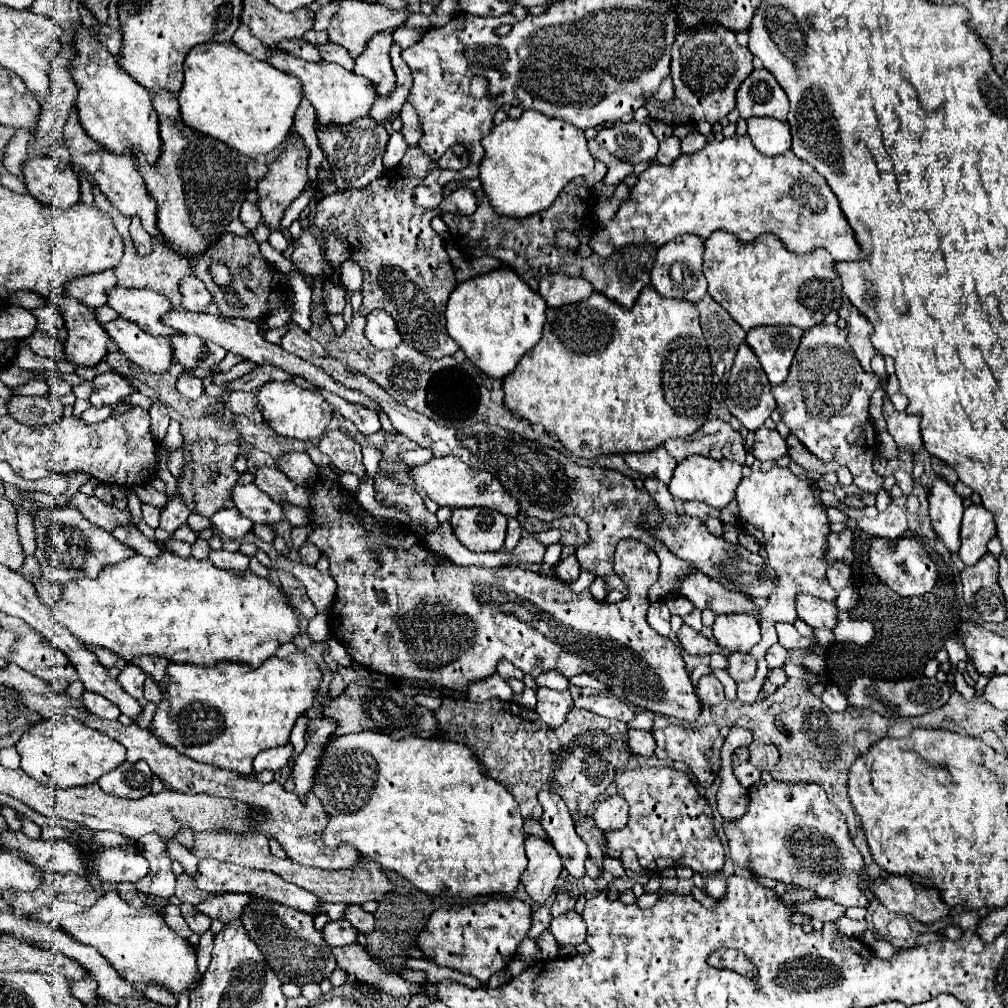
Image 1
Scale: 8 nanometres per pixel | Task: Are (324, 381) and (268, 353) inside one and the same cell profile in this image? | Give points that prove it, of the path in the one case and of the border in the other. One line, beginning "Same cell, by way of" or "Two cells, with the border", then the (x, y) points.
Same cell, by way of (295, 367)

